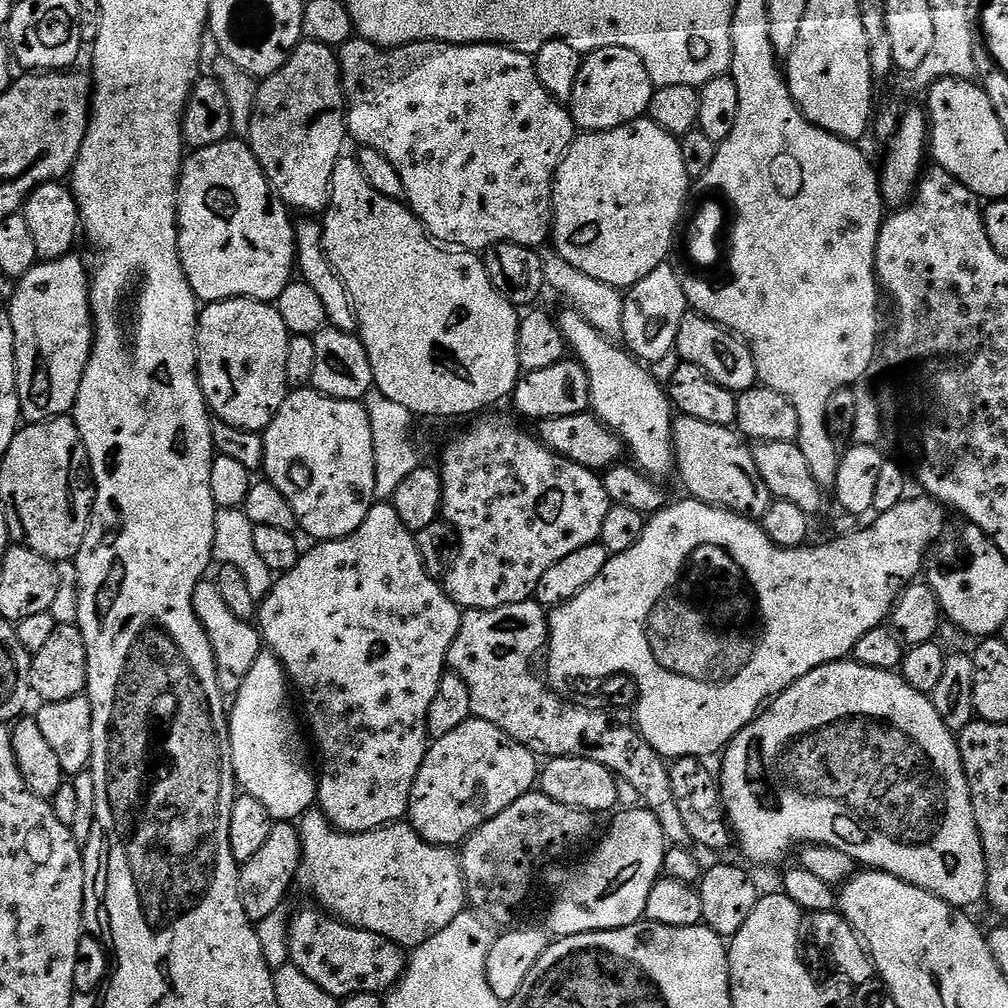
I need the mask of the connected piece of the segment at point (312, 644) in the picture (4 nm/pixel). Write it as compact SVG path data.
M390 502L373 504L370 514L366 514L366 522L362 522L354 534L341 540L325 540L312 547L316 548L309 552L307 549L298 563L273 583L272 589L259 605L258 627L267 651L280 659L295 695L297 692L304 703L304 712L308 715L308 724L312 727L312 736L320 751L316 785L319 811L340 832L369 832L403 821L408 815L410 790L414 790L414 778L418 778L418 770L426 758L430 743L426 714L430 714L430 702L434 702L434 694L438 694L438 682L442 682L444 677L448 651L458 634L462 610L445 594L441 581L433 578L424 568L415 535L406 522L398 518L398 510L394 510Z

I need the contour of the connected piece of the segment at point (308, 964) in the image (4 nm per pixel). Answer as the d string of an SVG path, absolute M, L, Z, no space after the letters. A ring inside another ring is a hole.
M311 906L292 912L288 926L288 958L291 964L314 986L322 986L326 994L343 998L359 992L387 994L404 977L406 952L399 944L382 938L382 934L352 928L329 916L323 908Z

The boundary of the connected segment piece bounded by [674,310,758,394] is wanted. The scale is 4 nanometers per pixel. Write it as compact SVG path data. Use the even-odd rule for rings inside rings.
M689 310L682 318L682 326L678 326L675 355L685 364L699 366L706 370L718 386L737 394L757 387L756 363L747 344L739 336L716 324L710 318Z

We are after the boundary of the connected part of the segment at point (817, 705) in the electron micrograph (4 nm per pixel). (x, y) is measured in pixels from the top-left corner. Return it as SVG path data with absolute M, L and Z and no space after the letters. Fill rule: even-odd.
M851 658L843 660L835 660L832 664L826 666L818 666L818 670L810 670L810 674L806 674L806 678L798 678L798 682L794 682L786 689L781 696L776 697L761 711L756 719L749 722L738 735L736 735L728 747L722 753L724 761L720 764L720 772L718 768L718 783L720 785L720 797L724 803L724 813L728 815L728 825L732 827L732 835L735 843L740 844L740 848L753 860L756 864L772 864L775 860L784 860L788 856L788 851L792 847L806 844L825 844L826 846L834 846L834 850L842 850L842 854L850 854L850 858L854 858L857 865L863 866L868 870L877 872L889 872L891 876L897 876L899 880L905 880L908 884L918 886L922 890L926 890L930 894L934 894L938 898L942 898L946 902L950 902L955 908L971 909L971 904L981 903L984 900L984 891L986 890L986 854L982 846L982 838L978 834L978 822L974 822L974 806L972 805L972 795L970 794L970 786L966 782L966 774L962 766L962 758L960 757L960 746L958 743L957 733L948 729L946 722L942 722L942 714L938 714L938 710L934 710L934 702L931 695L914 690L914 686L910 686L905 682L903 675L899 671L889 670L887 668L871 668L865 664L857 664Z

